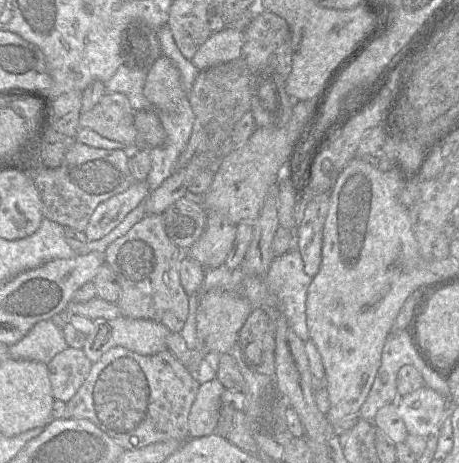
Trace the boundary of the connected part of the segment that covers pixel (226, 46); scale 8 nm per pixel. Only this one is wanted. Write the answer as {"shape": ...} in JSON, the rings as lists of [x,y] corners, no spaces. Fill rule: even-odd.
{"shape":[[[225,27],[220,32],[212,33],[190,61],[199,71],[204,71],[241,58],[244,43],[245,33],[243,31]]]}

